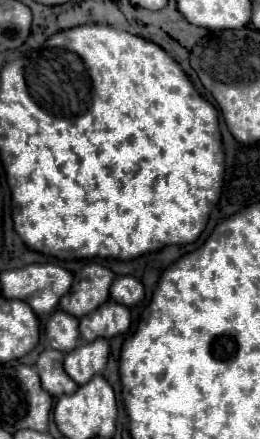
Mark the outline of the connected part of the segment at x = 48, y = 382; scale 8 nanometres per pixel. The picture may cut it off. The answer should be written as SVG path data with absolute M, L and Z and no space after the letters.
M48 348L38 356L38 362L36 362L36 370L40 374L42 388L46 388L46 392L50 392L52 396L74 394L78 388L78 384L74 384L74 380L66 376L62 368L62 360L64 360L62 352L54 352L52 348Z

